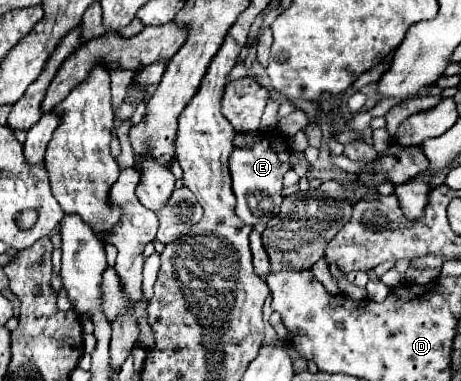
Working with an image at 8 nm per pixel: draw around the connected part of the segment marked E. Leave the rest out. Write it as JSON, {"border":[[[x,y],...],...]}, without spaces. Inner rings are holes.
{"border":[[[277,129],[261,131],[263,141],[253,143],[249,149],[235,149],[229,157],[229,169],[233,177],[233,191],[237,197],[235,213],[247,225],[267,223],[279,215],[283,203],[283,175],[293,169],[291,149],[287,151],[287,139]]]}

